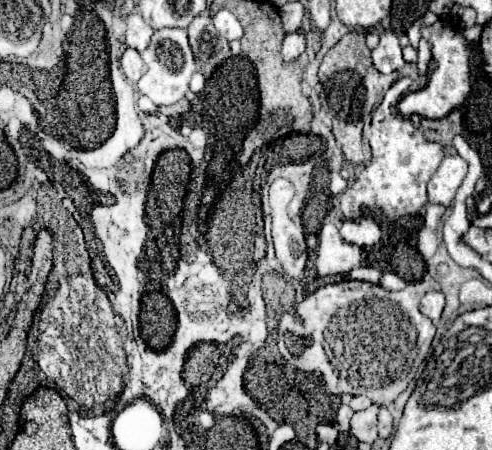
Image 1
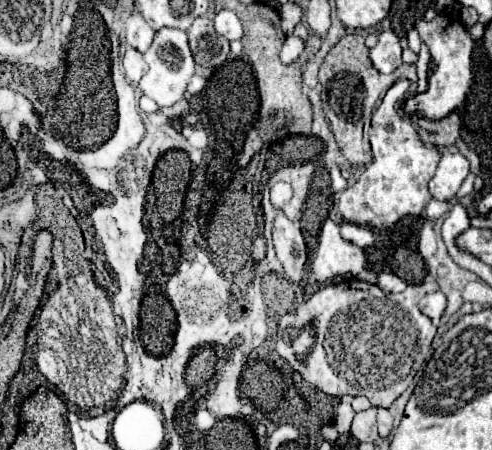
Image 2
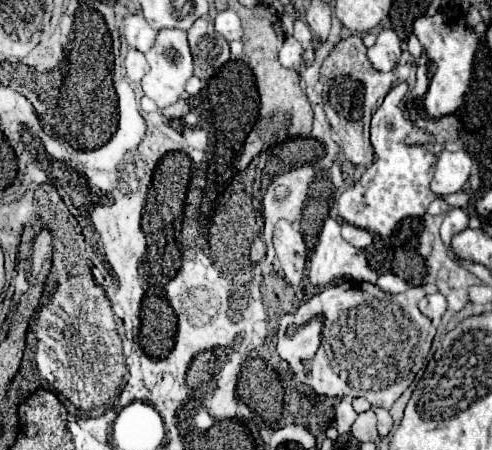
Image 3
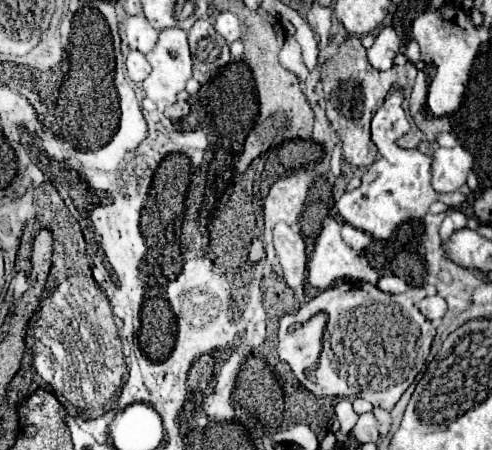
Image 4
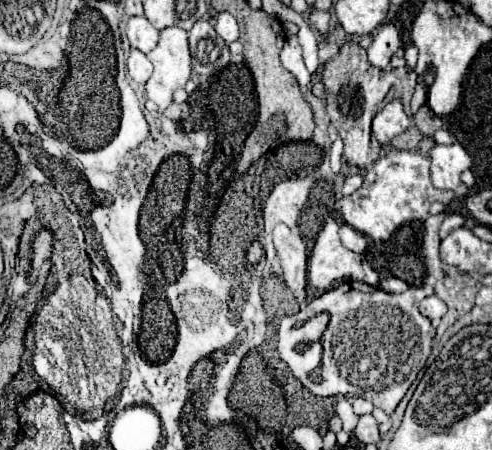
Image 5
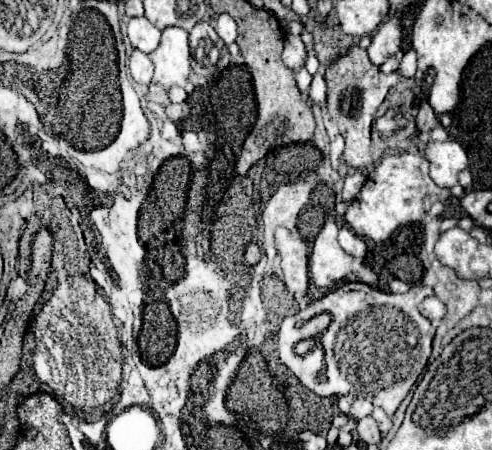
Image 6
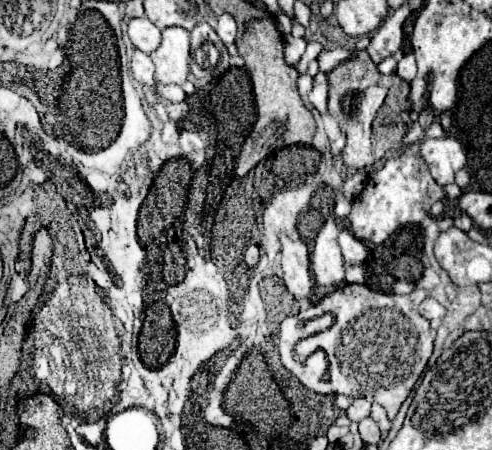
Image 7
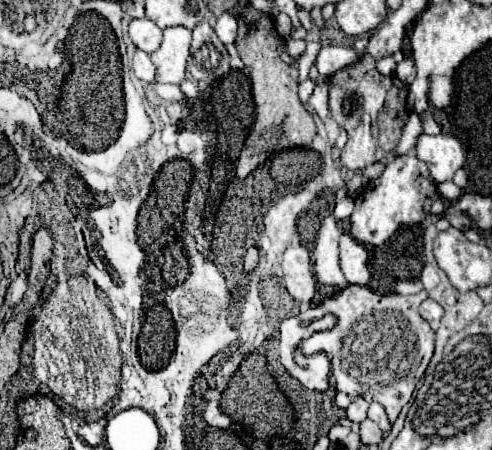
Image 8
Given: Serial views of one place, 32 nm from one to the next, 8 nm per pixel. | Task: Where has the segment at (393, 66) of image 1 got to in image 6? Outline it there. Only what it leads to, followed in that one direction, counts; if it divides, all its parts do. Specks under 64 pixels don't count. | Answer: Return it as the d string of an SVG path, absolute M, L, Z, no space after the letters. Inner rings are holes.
M398 12L394 18L380 24L380 28L372 34L372 44L368 46L368 58L372 60L372 64L382 66L390 56L394 56L400 50L402 44L400 18L402 12Z

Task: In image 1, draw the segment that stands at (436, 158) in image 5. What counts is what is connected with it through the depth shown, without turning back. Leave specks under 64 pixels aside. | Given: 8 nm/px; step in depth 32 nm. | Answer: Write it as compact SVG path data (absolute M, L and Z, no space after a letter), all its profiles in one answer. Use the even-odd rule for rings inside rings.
M446 154L440 168L428 182L428 202L450 206L466 172L468 172L468 162L464 158L460 158L458 154L456 156Z

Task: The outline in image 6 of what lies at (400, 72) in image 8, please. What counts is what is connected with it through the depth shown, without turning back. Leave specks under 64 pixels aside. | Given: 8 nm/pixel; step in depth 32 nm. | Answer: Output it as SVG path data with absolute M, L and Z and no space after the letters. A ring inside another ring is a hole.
M410 48L408 52L404 52L402 62L400 62L400 72L404 76L408 76L408 78L416 74L416 50L414 48Z

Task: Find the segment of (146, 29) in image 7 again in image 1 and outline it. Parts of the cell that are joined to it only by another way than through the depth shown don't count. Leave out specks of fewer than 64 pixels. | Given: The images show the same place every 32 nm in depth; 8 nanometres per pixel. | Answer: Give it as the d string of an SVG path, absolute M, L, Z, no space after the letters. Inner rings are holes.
M130 14L126 18L126 44L138 52L144 52L150 44L154 30L148 26L148 22L138 14Z

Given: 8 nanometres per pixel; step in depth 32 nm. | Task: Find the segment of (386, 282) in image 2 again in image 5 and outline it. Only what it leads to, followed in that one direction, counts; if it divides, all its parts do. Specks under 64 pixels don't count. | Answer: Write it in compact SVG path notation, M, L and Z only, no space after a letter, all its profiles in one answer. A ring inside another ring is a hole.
M390 277L382 281L381 288L389 293L402 293L409 285L397 277Z

